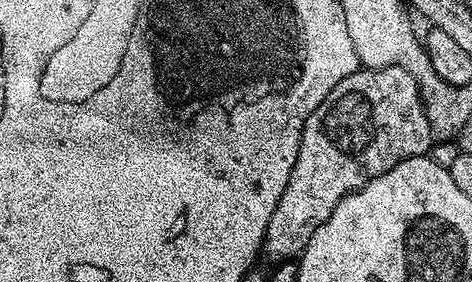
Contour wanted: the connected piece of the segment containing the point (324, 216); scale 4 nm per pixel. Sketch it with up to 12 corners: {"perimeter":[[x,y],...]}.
{"perimeter":[[359,67],[304,123],[274,263],[435,141],[404,67]]}

